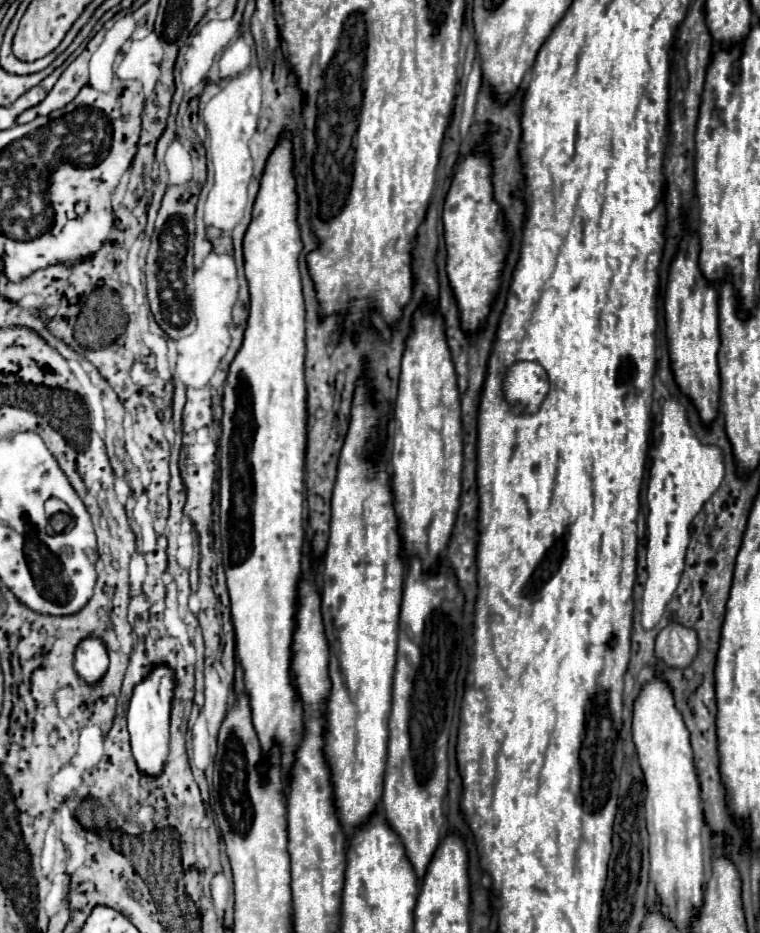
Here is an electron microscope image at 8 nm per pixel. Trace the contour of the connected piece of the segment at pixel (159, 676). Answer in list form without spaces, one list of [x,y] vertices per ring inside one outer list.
[[[162,663],[154,665],[146,677],[134,687],[130,705],[128,705],[128,731],[132,741],[132,755],[136,759],[136,765],[140,771],[156,775],[162,769],[162,763],[168,755],[168,735],[170,735],[170,709],[172,709],[172,697],[176,689],[176,671]]]

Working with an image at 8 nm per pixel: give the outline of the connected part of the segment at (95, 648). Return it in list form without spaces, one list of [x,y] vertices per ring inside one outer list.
[[[86,637],[76,647],[76,673],[88,683],[98,683],[108,669],[108,653],[98,637]]]

